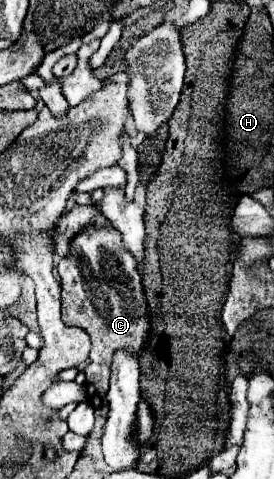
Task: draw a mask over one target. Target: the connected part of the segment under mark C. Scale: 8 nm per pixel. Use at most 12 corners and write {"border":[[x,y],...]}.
{"border":[[92,224],[58,262],[62,322],[84,328],[88,400],[106,416],[114,350],[150,330],[138,268]]}

